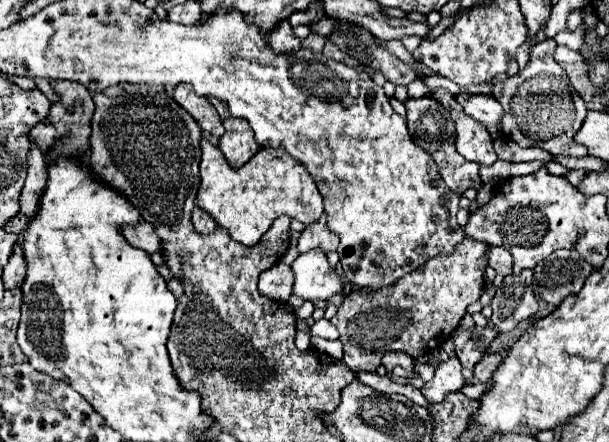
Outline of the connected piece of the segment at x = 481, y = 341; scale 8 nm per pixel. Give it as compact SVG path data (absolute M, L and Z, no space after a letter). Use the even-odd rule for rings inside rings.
M474 326L470 330L456 330L452 334L452 338L456 342L456 356L462 362L462 368L464 368L462 372L464 372L466 380L472 378L474 364L484 356L484 350L494 340L494 336L496 336L496 332L490 326L486 326L486 328Z

